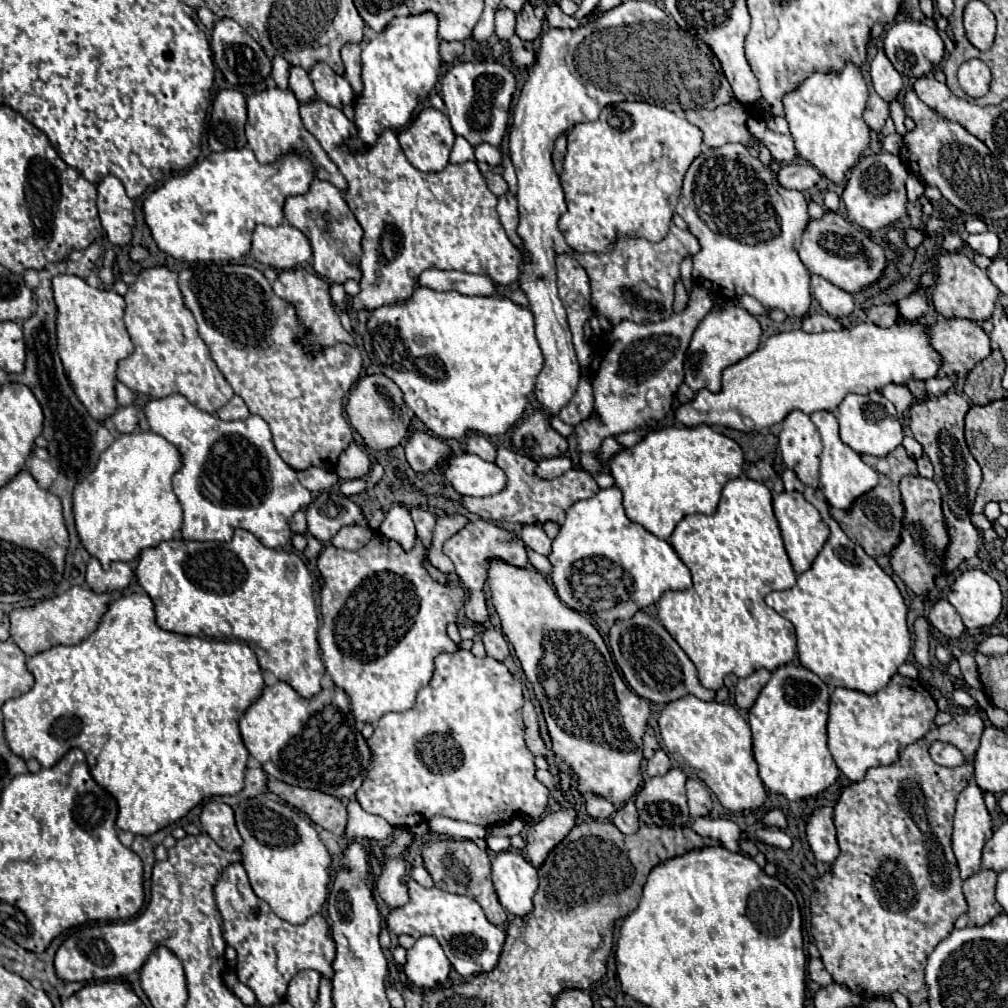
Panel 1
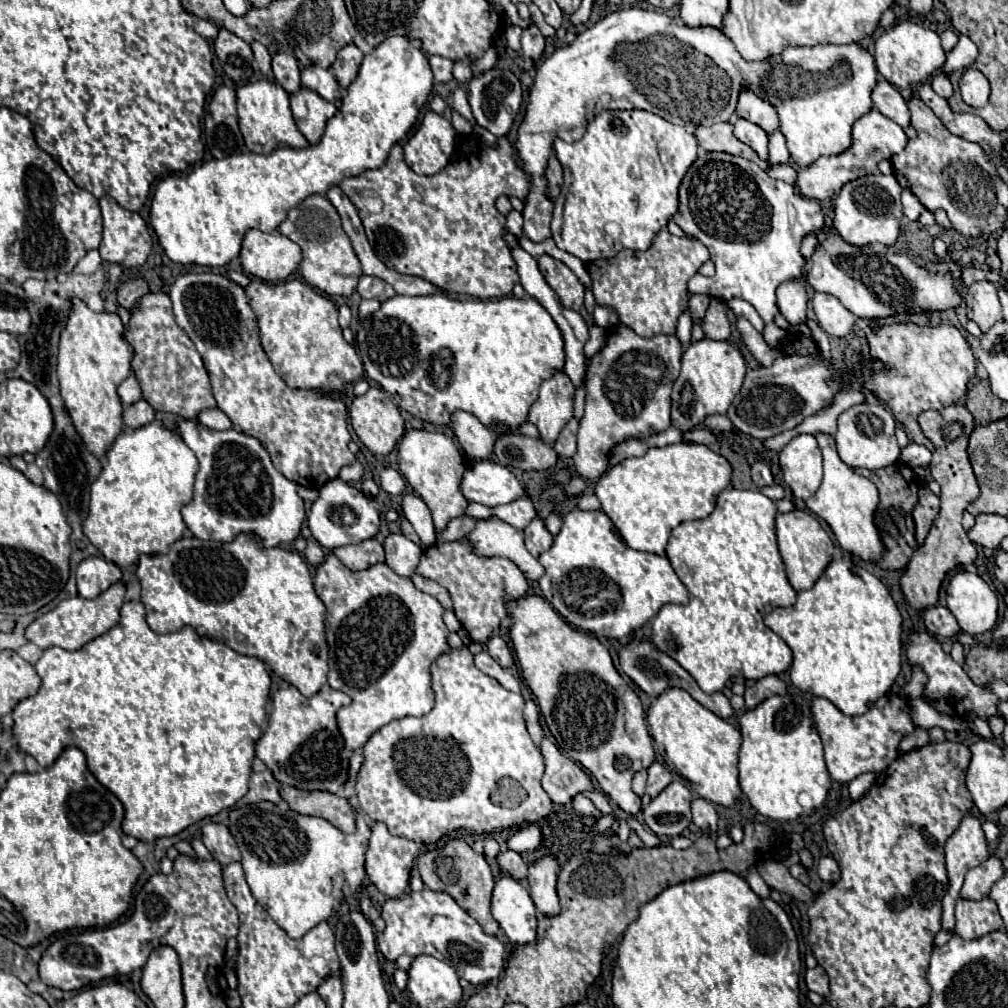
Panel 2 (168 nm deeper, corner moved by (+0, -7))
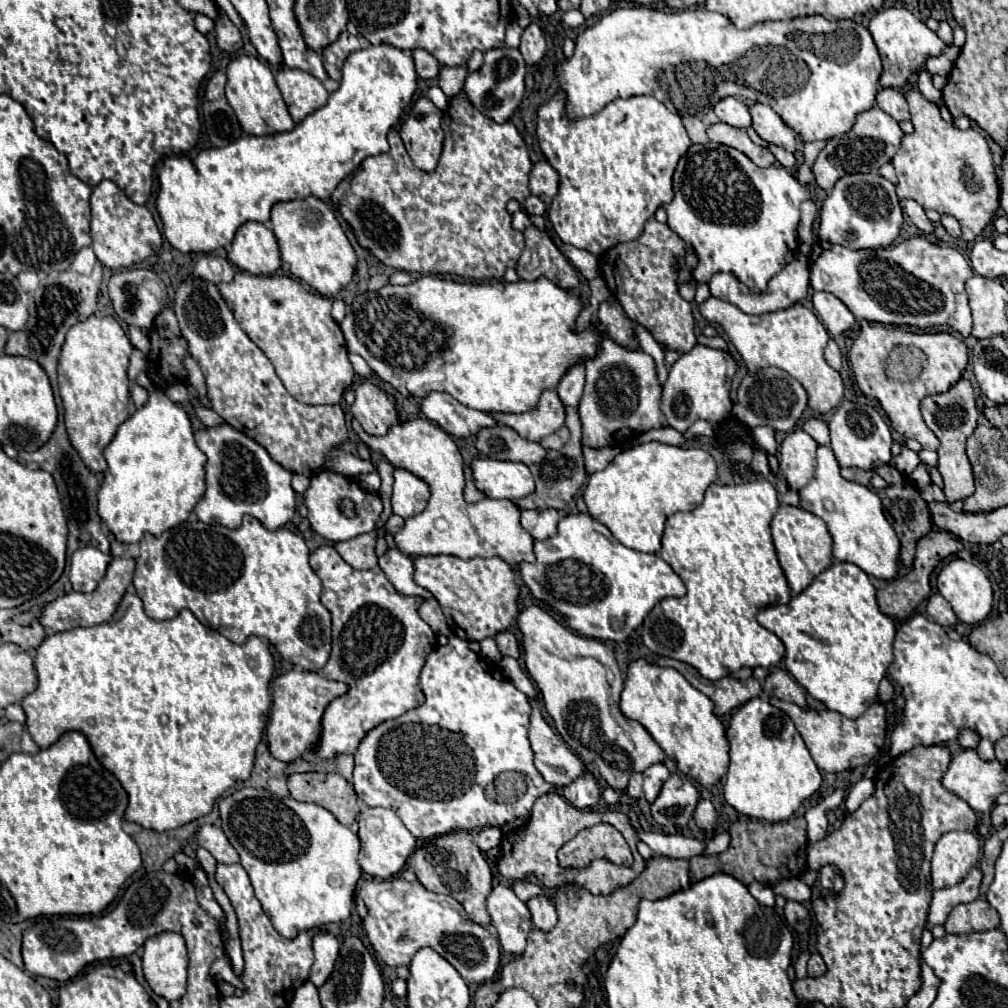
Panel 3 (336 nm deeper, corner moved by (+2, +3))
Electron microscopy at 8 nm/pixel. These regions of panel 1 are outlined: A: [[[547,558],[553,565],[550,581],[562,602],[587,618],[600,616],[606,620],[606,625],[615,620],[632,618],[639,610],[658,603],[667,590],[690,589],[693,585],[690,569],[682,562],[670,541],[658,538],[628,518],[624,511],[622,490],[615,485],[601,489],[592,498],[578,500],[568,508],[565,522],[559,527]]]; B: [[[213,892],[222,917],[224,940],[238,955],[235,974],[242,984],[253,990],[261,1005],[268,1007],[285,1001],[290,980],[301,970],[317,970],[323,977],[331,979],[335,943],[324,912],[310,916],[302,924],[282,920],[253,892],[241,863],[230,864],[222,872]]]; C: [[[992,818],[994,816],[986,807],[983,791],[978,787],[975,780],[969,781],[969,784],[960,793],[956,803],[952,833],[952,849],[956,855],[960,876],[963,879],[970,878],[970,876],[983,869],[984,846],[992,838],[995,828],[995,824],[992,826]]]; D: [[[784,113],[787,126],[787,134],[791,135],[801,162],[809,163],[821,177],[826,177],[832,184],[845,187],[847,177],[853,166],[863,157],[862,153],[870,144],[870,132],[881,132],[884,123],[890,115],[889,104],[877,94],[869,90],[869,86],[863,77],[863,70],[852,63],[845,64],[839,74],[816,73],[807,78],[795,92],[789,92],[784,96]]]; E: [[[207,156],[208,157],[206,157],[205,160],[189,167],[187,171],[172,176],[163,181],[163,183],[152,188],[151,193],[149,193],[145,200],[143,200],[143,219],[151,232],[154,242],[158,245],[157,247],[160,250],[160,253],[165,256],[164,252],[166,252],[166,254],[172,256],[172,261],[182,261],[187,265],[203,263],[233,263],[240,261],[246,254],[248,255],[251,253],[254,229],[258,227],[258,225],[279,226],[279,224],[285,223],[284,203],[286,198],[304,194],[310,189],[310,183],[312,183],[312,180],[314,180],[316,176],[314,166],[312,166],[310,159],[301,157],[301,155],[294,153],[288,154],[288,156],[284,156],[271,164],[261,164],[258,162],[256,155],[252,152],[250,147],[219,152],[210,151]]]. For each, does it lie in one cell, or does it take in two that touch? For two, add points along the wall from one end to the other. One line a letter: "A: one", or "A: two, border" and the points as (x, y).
A: one
B: one
C: one
D: two, border (870, 91), (863, 112), (863, 119), (871, 129)
E: one

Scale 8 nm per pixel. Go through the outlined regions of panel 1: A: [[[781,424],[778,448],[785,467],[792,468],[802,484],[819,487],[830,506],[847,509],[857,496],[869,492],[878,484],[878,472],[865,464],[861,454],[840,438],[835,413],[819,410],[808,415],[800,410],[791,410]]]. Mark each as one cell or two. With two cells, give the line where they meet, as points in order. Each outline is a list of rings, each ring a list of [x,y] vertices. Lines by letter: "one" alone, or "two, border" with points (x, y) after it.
A: two, border (810, 415), (809, 417), (815, 425), (822, 445), (819, 455), (819, 486)

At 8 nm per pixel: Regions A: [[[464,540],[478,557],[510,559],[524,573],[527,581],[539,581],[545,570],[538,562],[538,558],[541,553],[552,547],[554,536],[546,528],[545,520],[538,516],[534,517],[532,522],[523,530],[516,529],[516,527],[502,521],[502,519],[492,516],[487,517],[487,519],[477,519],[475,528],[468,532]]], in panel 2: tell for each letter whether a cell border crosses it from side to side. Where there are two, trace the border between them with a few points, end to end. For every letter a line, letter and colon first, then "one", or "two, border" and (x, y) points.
A: two, border (523, 530), (524, 545), (537, 558)

